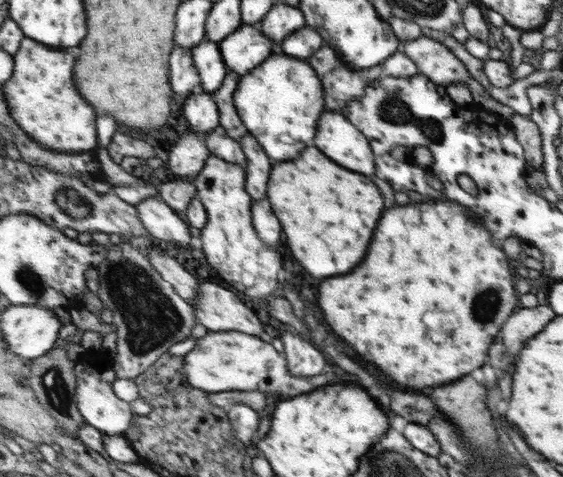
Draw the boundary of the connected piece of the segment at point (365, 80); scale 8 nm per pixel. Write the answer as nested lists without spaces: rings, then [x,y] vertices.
[[[326,43],[308,61],[316,67],[326,87],[325,97],[330,111],[344,107],[352,99],[360,99],[370,83],[384,76],[385,62],[367,70],[354,71],[348,69],[349,65],[344,65],[335,48]]]

